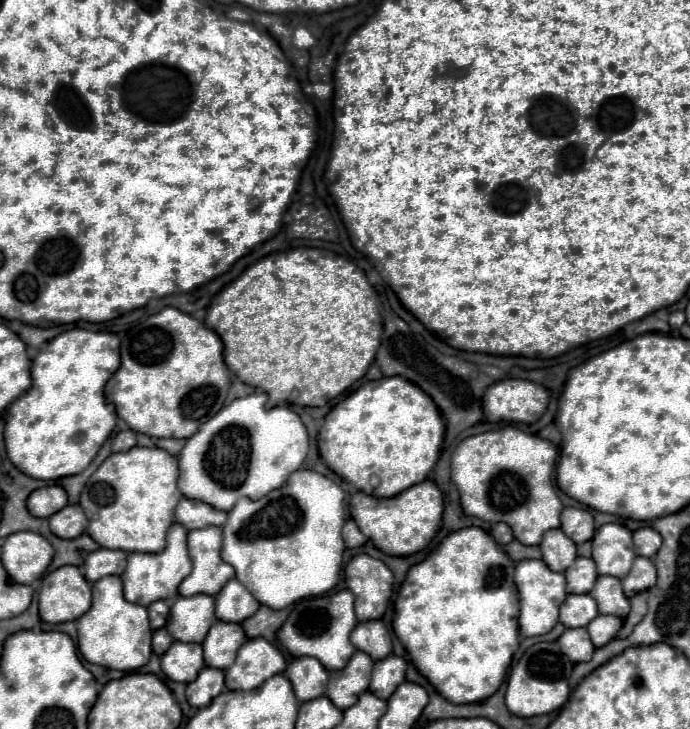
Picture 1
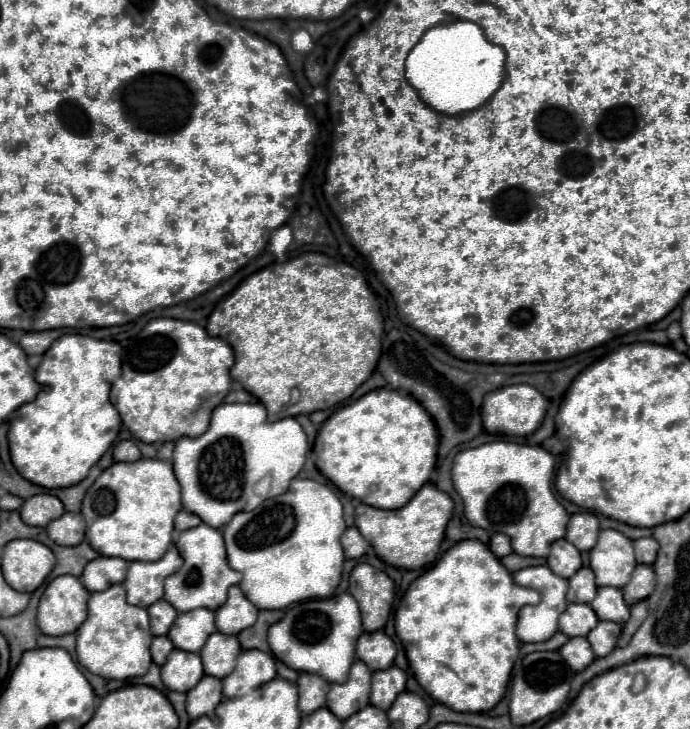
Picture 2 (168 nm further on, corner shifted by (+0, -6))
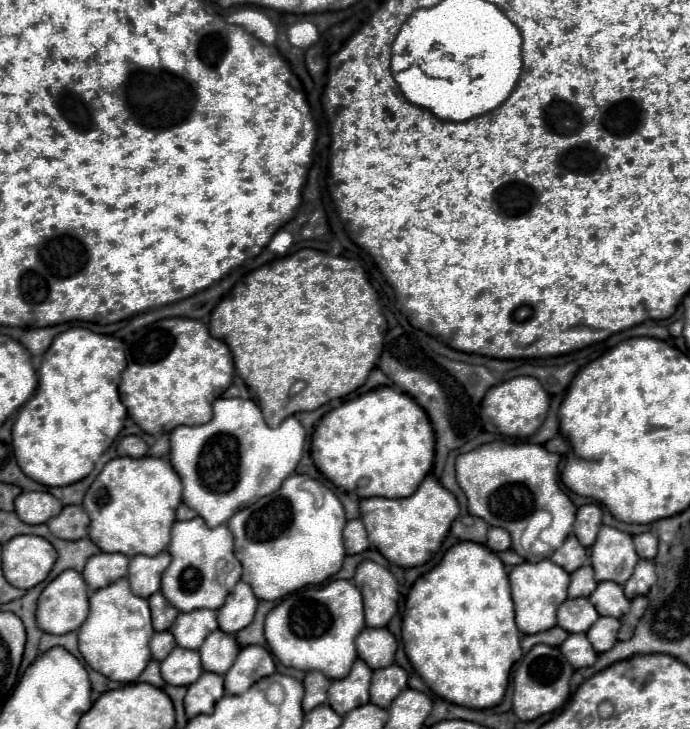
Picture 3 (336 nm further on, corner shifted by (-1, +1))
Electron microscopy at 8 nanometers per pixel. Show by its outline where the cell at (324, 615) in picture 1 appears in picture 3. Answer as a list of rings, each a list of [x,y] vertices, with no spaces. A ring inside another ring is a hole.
[[[330,580],[324,586],[318,586],[318,588],[310,586],[284,598],[282,604],[278,604],[276,608],[268,612],[264,634],[266,634],[266,642],[270,650],[276,654],[276,658],[284,666],[292,666],[304,672],[318,670],[330,680],[340,680],[348,674],[348,670],[352,668],[352,662],[356,660],[354,640],[362,628],[364,628],[364,610],[362,610],[360,590],[350,580]]]

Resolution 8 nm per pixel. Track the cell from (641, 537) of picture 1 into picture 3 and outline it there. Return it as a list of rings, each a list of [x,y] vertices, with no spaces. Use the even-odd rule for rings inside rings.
[[[644,532],[644,534],[634,536],[634,546],[636,546],[636,552],[640,558],[652,560],[658,552],[658,538],[652,532]]]

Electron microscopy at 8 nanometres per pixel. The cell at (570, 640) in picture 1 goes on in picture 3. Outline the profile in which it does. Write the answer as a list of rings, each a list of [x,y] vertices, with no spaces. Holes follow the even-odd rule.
[[[570,634],[562,646],[560,652],[568,658],[568,662],[574,668],[586,668],[592,666],[592,662],[596,662],[596,650],[592,648],[592,644],[588,642],[586,634]]]

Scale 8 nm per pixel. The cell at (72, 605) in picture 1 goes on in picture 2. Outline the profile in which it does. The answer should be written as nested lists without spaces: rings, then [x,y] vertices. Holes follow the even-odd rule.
[[[55,577],[41,595],[37,625],[43,635],[59,637],[75,633],[87,617],[89,591],[77,577]]]

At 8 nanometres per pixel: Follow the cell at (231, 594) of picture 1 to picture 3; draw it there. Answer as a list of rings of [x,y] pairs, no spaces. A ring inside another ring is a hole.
[[[240,580],[228,594],[224,606],[216,610],[220,630],[224,630],[226,634],[236,634],[252,622],[256,606],[258,598],[252,594],[252,588]]]

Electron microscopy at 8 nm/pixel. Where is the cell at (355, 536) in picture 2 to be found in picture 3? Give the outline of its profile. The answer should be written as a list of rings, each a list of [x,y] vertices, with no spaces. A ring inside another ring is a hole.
[[[350,520],[344,528],[344,546],[348,554],[358,554],[368,548],[368,536],[360,520]]]

